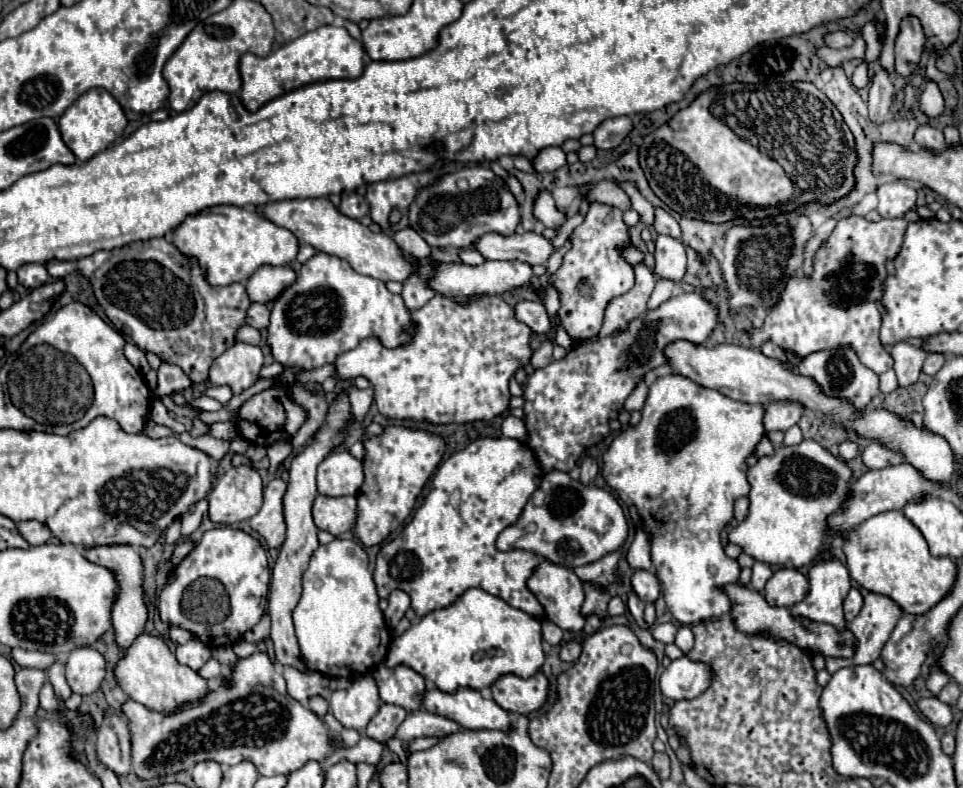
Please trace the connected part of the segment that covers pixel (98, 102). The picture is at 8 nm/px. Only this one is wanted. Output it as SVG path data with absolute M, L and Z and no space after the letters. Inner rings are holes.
M91 88L85 94L81 94L67 110L65 114L59 118L57 122L59 132L63 142L73 150L73 154L77 156L77 160L89 160L95 154L107 150L125 130L127 126L127 118L119 106L119 102L103 88Z

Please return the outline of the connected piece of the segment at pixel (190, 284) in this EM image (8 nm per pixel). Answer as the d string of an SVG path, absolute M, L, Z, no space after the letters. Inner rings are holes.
M165 238L133 242L109 252L95 252L79 262L53 258L47 260L45 268L51 278L63 278L71 270L81 270L81 274L91 280L95 296L115 328L129 334L143 352L153 352L163 362L181 366L193 384L205 384L213 354L217 358L235 344L235 332L245 324L245 312L251 304L245 286L239 282L217 288L209 286L197 262L179 254ZM203 290L207 290L207 314ZM177 342L187 342L189 352L177 354L173 350Z

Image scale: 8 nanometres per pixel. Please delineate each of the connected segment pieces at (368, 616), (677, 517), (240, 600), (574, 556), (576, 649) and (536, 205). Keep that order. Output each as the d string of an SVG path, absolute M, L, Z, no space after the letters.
M335 538L313 552L303 572L303 594L293 622L305 664L325 676L367 674L385 660L391 632L379 610L379 596L375 598L369 558L359 542Z
M669 374L653 382L641 414L643 420L639 426L623 430L611 442L603 460L603 476L627 506L637 506L645 530L651 534L651 560L657 568L663 598L671 614L681 624L721 618L731 606L729 598L721 592L721 586L739 582L741 568L735 560L725 556L719 532L733 520L733 502L749 490L745 458L753 454L755 444L765 434L761 422L763 406L735 402L717 390L695 384L687 376Z
M217 526L203 532L193 550L177 564L177 578L159 594L163 622L181 626L209 648L233 646L263 616L271 570L259 540L239 528Z
M555 470L543 478L535 494L529 498L519 522L499 534L497 550L523 548L555 564L577 568L619 550L627 540L627 534L629 524L625 512L609 490L583 486L569 474Z
M565 642L565 644L561 644L559 658L563 662L575 662L579 658L579 654L581 654L581 644L577 644L577 642Z
M541 190L533 202L533 214L539 222L543 222L549 228L557 228L565 222L565 216L555 208L553 196L547 190Z

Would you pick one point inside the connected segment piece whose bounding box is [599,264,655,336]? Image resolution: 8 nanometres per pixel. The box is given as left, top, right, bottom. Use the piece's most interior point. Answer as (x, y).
(621, 310)

